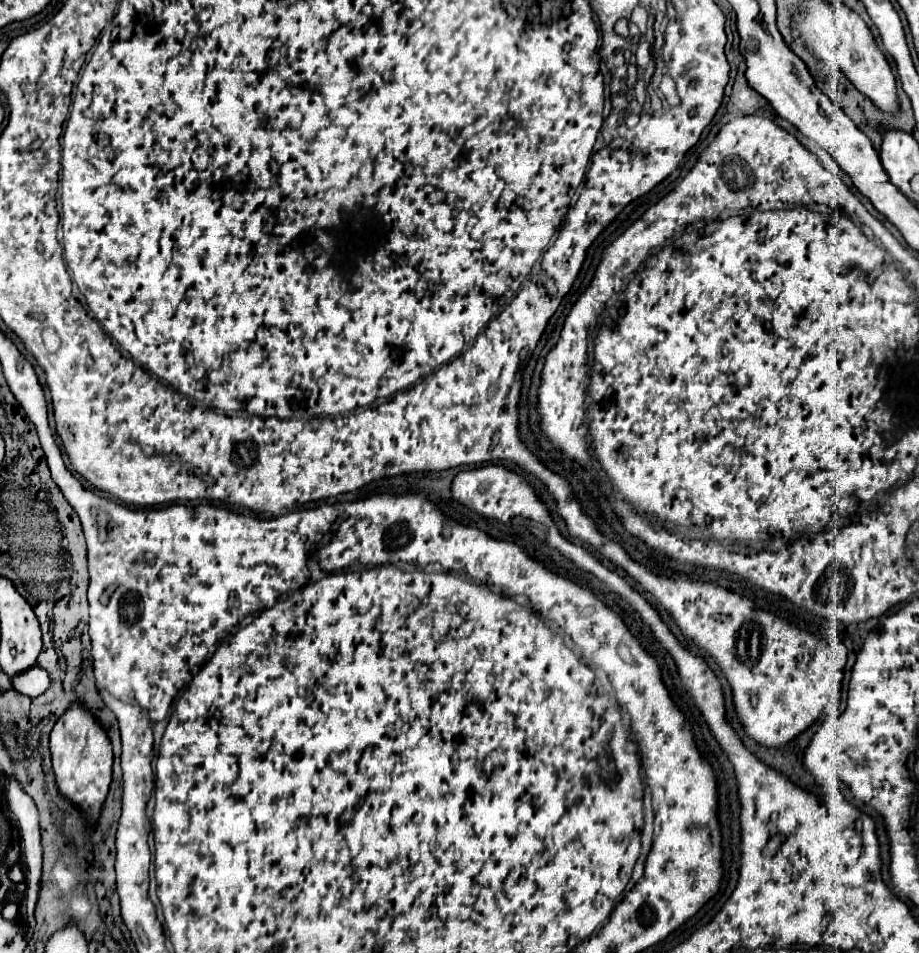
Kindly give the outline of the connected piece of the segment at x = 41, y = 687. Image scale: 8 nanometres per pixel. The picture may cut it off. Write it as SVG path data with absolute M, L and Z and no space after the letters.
M35 665L35 667L29 667L21 673L17 673L13 677L13 685L17 691L21 691L29 697L39 697L41 693L45 693L49 689L51 679L49 679L49 673L45 669L39 669Z

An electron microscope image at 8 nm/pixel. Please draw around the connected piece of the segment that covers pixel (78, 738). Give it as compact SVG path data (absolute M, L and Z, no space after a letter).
M71 703L71 707L57 719L51 731L51 757L55 779L61 793L75 805L79 805L89 821L95 821L111 785L113 747L107 737L107 731L85 707L85 703Z

